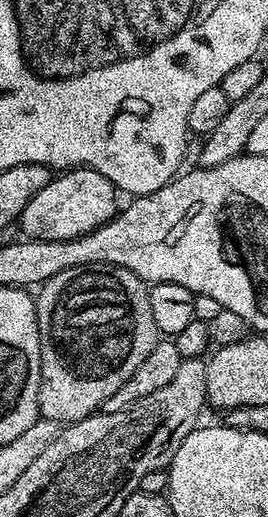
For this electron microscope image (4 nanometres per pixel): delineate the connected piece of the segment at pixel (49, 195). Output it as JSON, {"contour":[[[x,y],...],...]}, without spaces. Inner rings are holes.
{"contour":[[[83,166],[73,167],[71,170],[61,171],[53,175],[52,180],[22,210],[18,221],[23,235],[29,240],[73,240],[93,232],[111,220],[118,211],[116,204],[117,185],[111,182],[98,170]]]}

